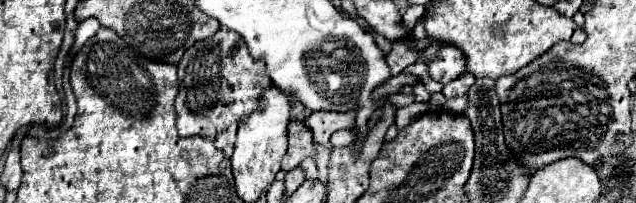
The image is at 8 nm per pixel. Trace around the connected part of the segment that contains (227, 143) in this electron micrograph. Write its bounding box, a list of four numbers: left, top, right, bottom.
[215,125,237,159]

